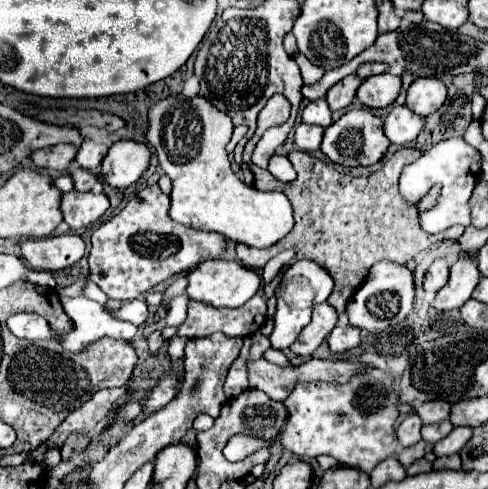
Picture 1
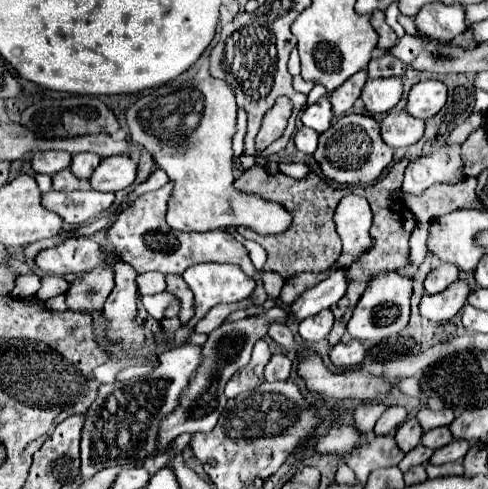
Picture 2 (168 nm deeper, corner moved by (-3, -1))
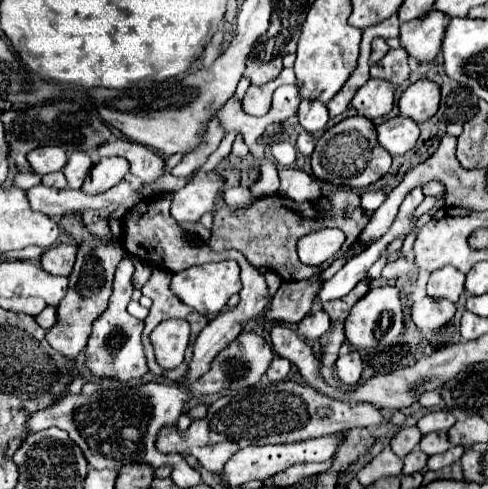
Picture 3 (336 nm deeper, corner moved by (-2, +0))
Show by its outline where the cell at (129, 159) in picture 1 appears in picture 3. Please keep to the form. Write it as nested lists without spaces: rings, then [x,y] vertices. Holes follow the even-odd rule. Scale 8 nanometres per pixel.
[[[101,158],[89,172],[85,184],[83,184],[83,192],[85,194],[101,194],[105,190],[109,190],[111,186],[119,184],[125,174],[129,172],[129,164],[127,160],[121,158]]]

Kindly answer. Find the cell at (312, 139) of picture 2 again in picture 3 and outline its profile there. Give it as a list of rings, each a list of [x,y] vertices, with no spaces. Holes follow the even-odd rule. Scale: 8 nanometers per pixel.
[[[301,132],[299,140],[297,140],[297,150],[299,150],[303,156],[311,156],[311,152],[313,152],[313,146],[315,146],[315,142],[313,142],[313,136],[311,136],[309,132]]]

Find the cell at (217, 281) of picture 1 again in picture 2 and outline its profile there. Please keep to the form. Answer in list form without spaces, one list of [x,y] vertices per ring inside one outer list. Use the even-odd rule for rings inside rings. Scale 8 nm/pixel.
[[[198,263],[184,271],[184,281],[194,293],[195,315],[186,327],[192,328],[200,317],[218,303],[236,303],[252,295],[256,281],[240,267],[228,263]]]

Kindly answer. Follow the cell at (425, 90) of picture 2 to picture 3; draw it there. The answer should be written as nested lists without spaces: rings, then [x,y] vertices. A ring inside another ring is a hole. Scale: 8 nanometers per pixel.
[[[417,80],[411,84],[399,98],[399,112],[405,118],[411,118],[413,122],[425,122],[431,116],[435,116],[439,108],[439,84],[431,80]]]

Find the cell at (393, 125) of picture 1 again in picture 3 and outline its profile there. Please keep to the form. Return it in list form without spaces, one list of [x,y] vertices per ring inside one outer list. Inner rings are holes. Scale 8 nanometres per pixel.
[[[395,116],[381,126],[377,126],[377,136],[379,144],[391,154],[399,156],[411,150],[419,138],[419,126],[411,118]]]

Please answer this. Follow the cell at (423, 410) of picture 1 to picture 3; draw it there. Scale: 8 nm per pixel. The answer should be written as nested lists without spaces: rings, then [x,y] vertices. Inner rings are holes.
[[[433,410],[417,422],[417,428],[421,430],[421,434],[431,434],[431,432],[447,432],[453,424],[455,416],[449,410]]]

